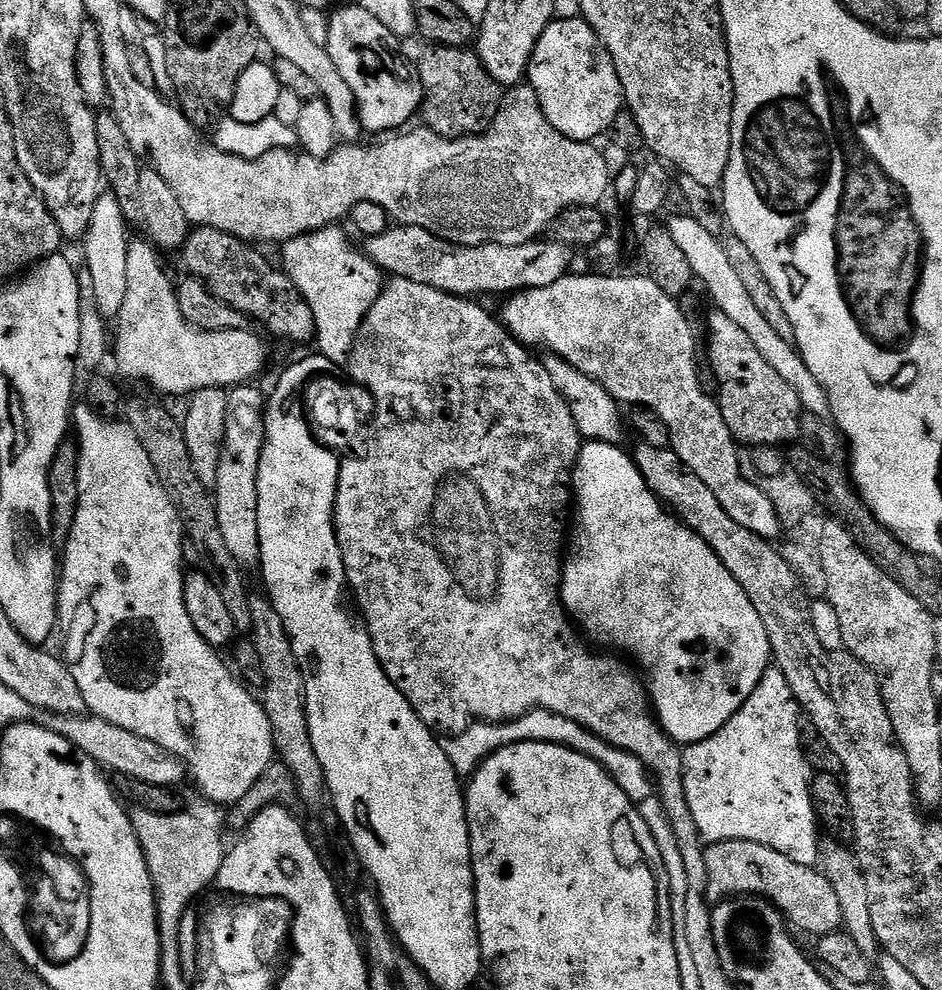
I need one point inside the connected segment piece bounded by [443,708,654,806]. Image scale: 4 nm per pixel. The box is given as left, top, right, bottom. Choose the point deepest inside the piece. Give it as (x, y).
(481, 740)

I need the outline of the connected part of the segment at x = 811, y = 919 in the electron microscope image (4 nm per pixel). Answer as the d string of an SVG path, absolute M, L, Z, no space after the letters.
M741 840L708 844L704 857L709 901L719 902L733 896L758 896L772 901L793 929L801 928L812 938L841 931L844 919L842 906L838 906L838 894L834 894L834 886L830 886L823 872L815 867L798 866L798 862L790 862L786 854L778 854L778 850L770 850L770 846Z

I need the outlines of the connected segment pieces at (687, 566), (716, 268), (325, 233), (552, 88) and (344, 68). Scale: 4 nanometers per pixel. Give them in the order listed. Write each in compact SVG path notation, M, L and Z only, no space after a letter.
M588 442L580 449L580 457L574 473L574 512L580 515L580 537L576 544L567 545L566 559L562 564L562 579L560 582L560 602L565 612L581 629L585 628L600 644L613 644L621 648L628 656L633 656L640 663L639 671L646 677L646 691L654 709L654 715L660 721L664 733L681 746L697 744L710 738L743 704L750 694L762 682L762 674L770 667L772 647L766 634L766 626L762 626L762 618L758 618L758 610L746 598L746 590L738 586L738 582L722 566L722 562L714 554L714 550L702 537L680 523L679 519L646 486L642 474L636 469L636 462L623 447L615 444L598 444Z
M689 215L673 216L667 221L666 226L670 230L670 234L674 234L674 242L678 242L678 247L686 253L693 277L699 283L700 280L704 283L709 298L716 303L713 304L715 311L726 314L726 318L730 318L730 322L735 322L740 329L746 330L750 342L754 342L754 346L757 347L758 354L762 354L762 358L766 358L766 362L770 362L770 366L787 384L794 386L801 409L819 416L831 417L832 408L826 390L822 390L818 378L814 378L814 374L810 374L810 366L806 366L795 343L781 338L778 335L778 330L774 330L770 326L770 322L766 322L766 317L755 308L742 281L738 279L738 273L734 271L734 265L730 263L730 258L726 258L726 250L721 237L710 234L710 230L706 230L700 223L694 222L694 218Z
M329 226L305 236L295 236L283 245L282 267L301 290L306 290L308 304L318 310L318 328L321 333L340 332L341 357L352 352L358 330L380 291L386 283L385 273L359 247L348 241L343 227Z
M582 18L553 19L548 29L538 38L538 44L533 48L526 80L538 94L540 108L546 114L550 126L554 126L558 134L571 140L595 141L597 139L595 136L600 136L603 132L605 135L611 129L614 118L618 118L618 114L626 108L622 82L618 82L618 70L614 70L614 62L604 49L602 41L596 37L594 30Z
M355 2L349 3L349 8L338 8L328 21L327 50L330 58L334 58L334 66L338 66L338 74L342 74L342 82L354 94L360 124L368 134L395 133L405 127L403 124L415 112L417 115L421 111L424 87L420 85L419 75L413 69L411 72L403 54L396 52L398 37L386 30L370 10L362 10Z

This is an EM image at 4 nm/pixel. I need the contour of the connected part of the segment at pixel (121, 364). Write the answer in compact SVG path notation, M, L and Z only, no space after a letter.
M129 239L126 250L126 296L121 309L114 319L114 356L116 352L116 368L128 380L141 380L149 384L151 391L168 396L191 397L193 392L201 392L207 388L223 388L231 390L237 386L247 385L264 368L268 360L268 352L264 344L248 332L247 327L209 330L197 326L182 314L176 297L174 280L164 273L164 264L160 261L161 253L147 239Z

